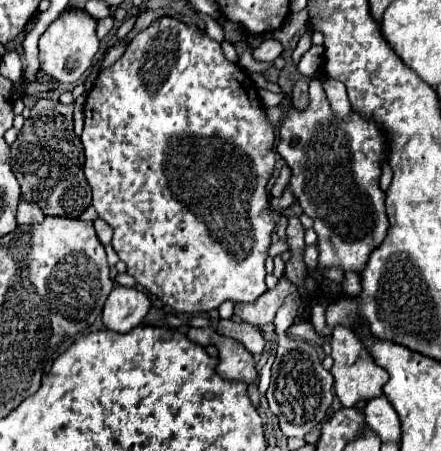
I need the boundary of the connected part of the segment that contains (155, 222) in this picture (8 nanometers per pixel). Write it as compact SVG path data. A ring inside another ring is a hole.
M174 17L156 19L146 31L138 33L130 41L126 53L112 67L102 69L98 73L98 79L84 103L84 131L80 139L86 157L84 175L88 185L92 187L92 197L94 197L92 205L98 217L104 219L114 229L112 247L118 253L120 261L126 263L128 273L136 279L136 283L142 289L160 297L164 305L182 313L212 311L218 309L218 305L224 301L250 303L256 301L256 297L260 297L260 293L266 291L264 261L268 257L270 235L276 227L266 193L266 185L274 173L274 163L276 163L274 129L268 121L266 107L260 101L258 89L250 79L250 73L238 67L236 63L230 63L224 57L220 43L212 41L204 31L192 29Z

